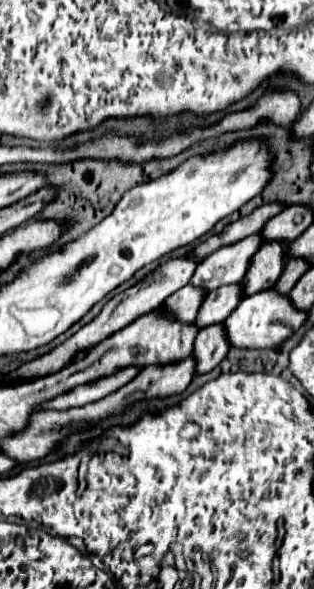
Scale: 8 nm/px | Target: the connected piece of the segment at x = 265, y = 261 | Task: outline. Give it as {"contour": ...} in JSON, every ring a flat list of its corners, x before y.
{"contour":[[261,245,257,253,251,257,249,269,241,279,243,297,251,293,259,293,263,289,271,289,283,271,283,247,285,245]]}

